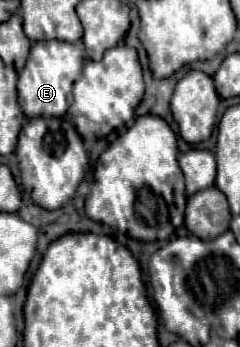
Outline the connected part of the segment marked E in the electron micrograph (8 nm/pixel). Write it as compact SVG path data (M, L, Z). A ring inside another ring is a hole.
M61 40L33 42L33 50L29 52L25 68L19 72L17 82L19 104L25 116L29 118L63 116L69 108L69 94L73 90L73 82L81 76L81 68L83 68L83 48L79 44Z

